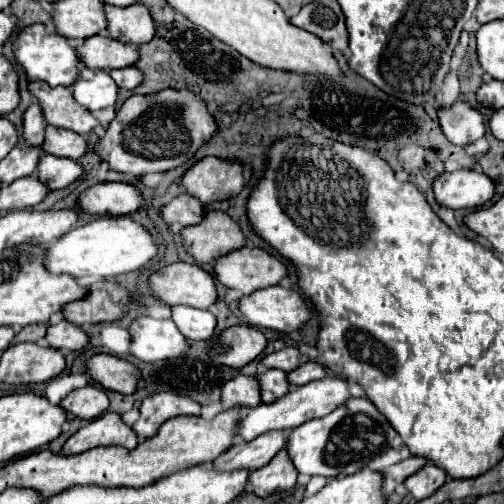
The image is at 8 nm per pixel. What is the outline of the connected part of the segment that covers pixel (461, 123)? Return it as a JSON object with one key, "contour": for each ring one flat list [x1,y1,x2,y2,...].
{"contour":[[454,102,438,108,438,120,446,138,458,146,472,144,486,132,482,114,468,102]]}

